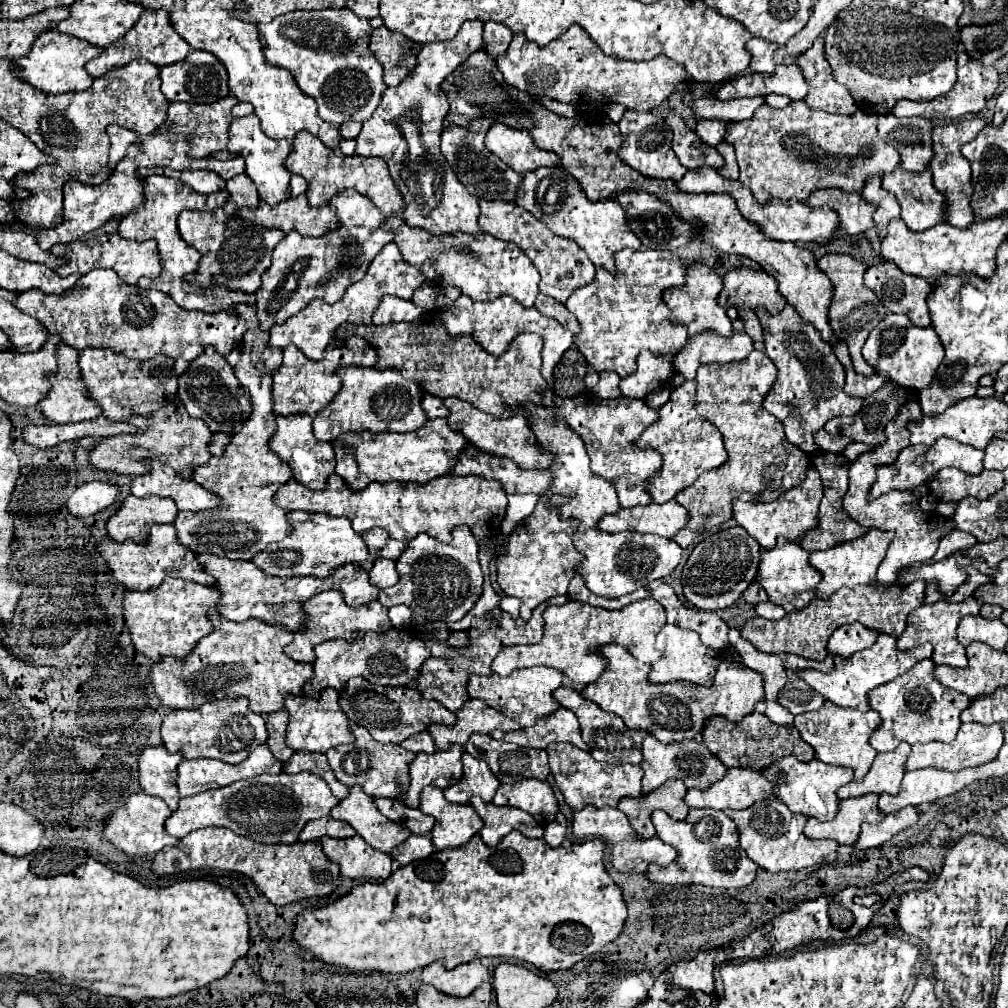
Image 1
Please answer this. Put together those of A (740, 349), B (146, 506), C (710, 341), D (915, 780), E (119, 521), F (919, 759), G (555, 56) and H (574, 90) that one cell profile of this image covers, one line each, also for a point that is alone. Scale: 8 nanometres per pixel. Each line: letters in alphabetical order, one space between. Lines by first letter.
A C
B E
D
F
G H

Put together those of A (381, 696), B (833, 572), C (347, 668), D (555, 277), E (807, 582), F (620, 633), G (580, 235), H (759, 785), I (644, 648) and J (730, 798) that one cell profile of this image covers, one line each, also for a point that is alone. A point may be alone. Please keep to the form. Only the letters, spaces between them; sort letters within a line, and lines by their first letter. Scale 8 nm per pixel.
A
B
C
D
E
F I
G
H J

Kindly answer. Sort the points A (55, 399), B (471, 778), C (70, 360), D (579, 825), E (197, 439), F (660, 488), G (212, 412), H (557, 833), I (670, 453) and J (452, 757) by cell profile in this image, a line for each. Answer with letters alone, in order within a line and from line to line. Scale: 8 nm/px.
A C
B
D
E
F I
G
H
J

